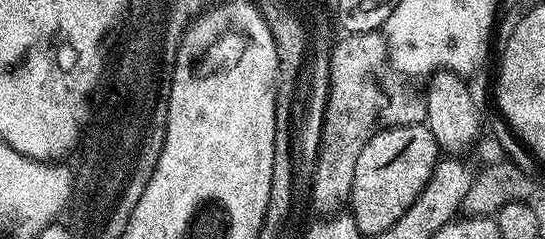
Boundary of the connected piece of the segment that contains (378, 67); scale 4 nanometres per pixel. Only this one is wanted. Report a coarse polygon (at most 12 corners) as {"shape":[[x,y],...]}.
{"shape":[[380,31],[343,36],[310,186],[320,213],[349,202],[358,153],[426,120]]}

